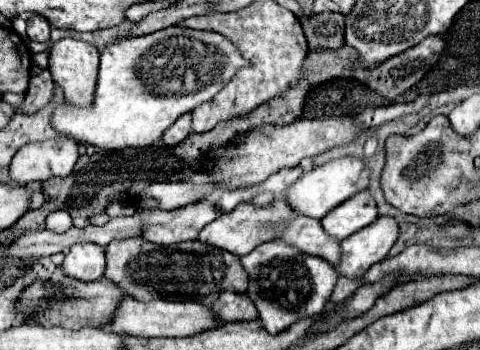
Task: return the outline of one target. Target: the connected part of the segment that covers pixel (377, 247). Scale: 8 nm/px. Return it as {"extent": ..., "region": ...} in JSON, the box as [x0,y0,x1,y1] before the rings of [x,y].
{"extent":[336,217,398,279],"region":[[[378,217],[372,225],[360,229],[358,233],[350,235],[340,243],[342,257],[340,263],[336,265],[338,275],[348,279],[364,277],[364,273],[374,263],[386,259],[396,239],[398,239],[396,221],[392,217]]]}

